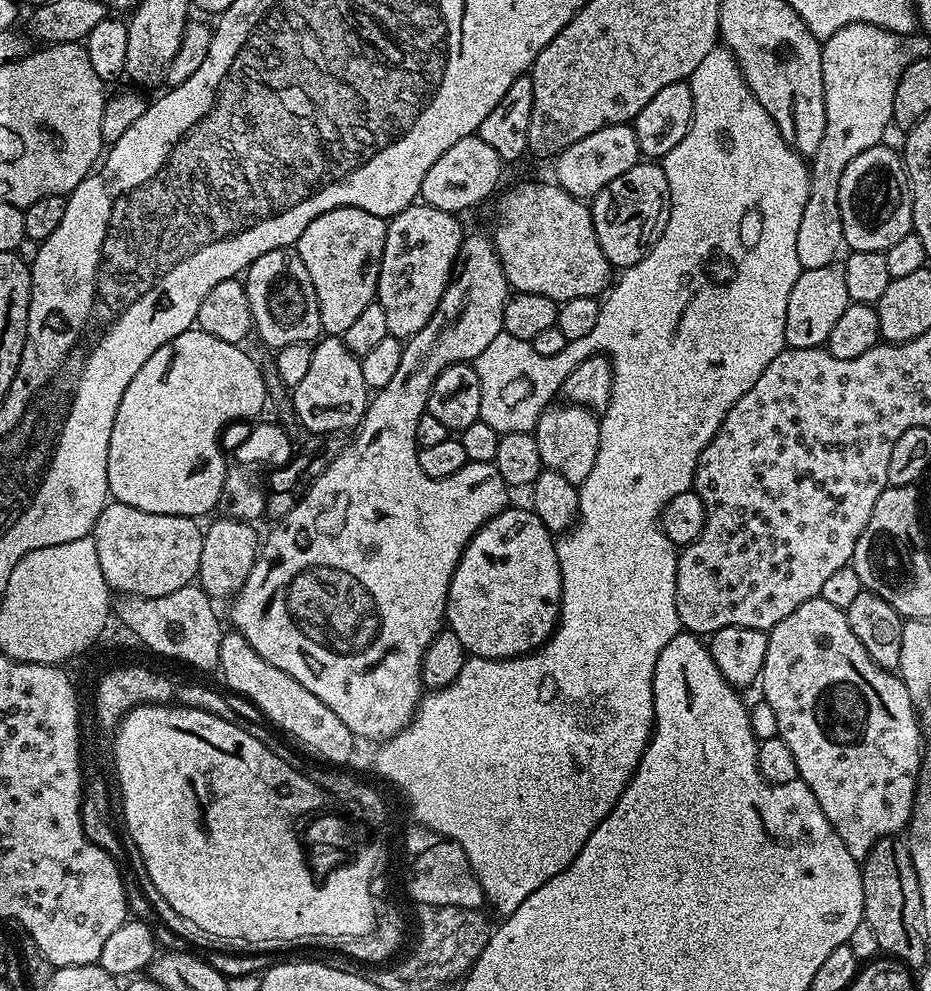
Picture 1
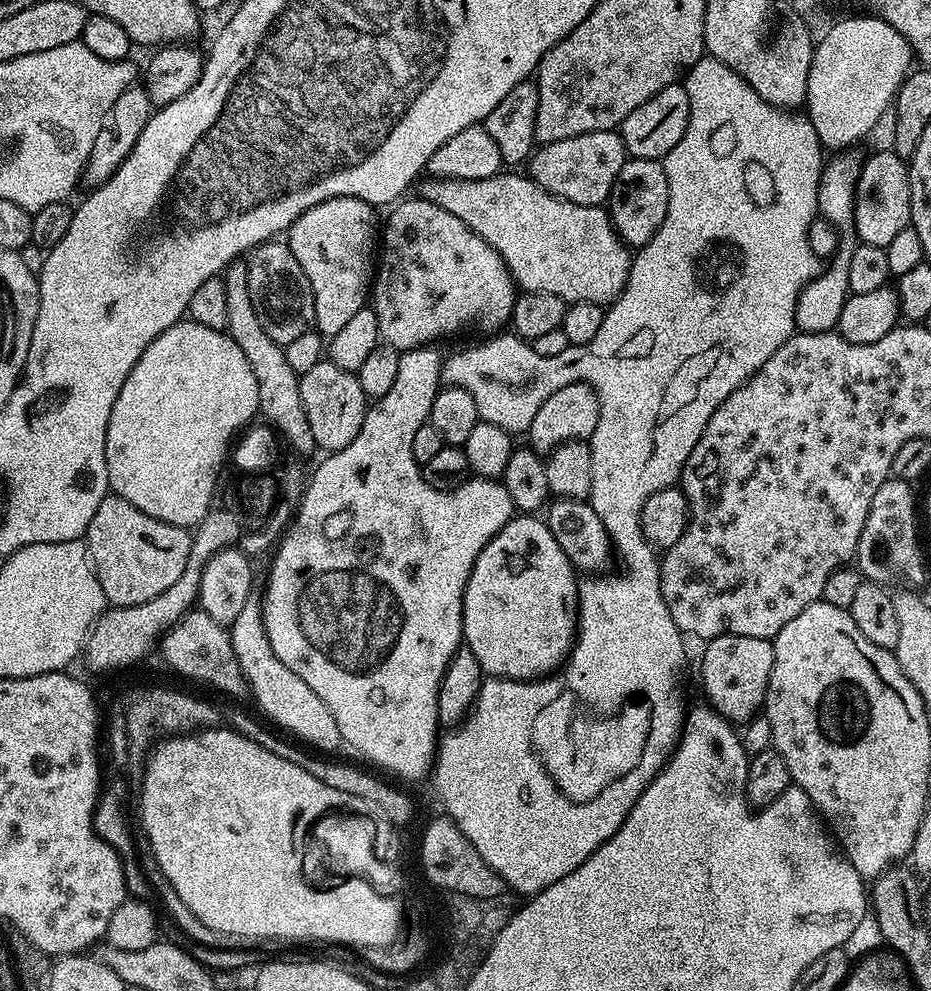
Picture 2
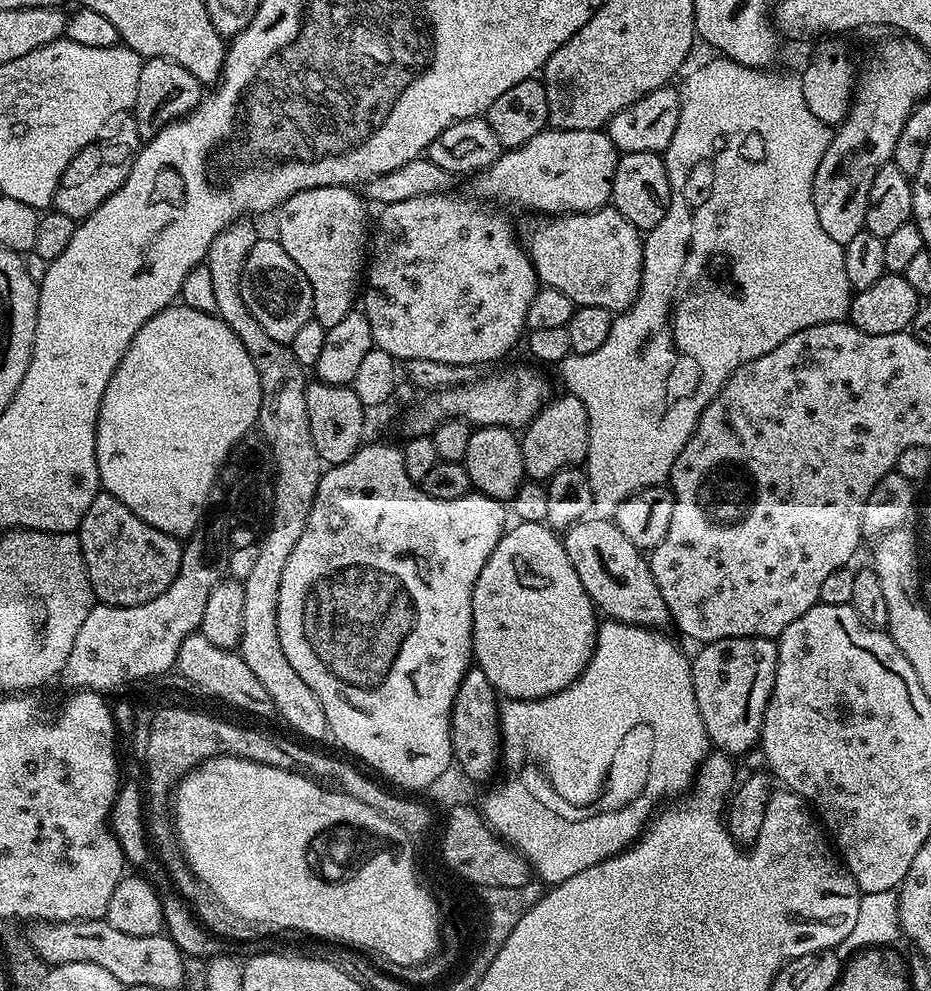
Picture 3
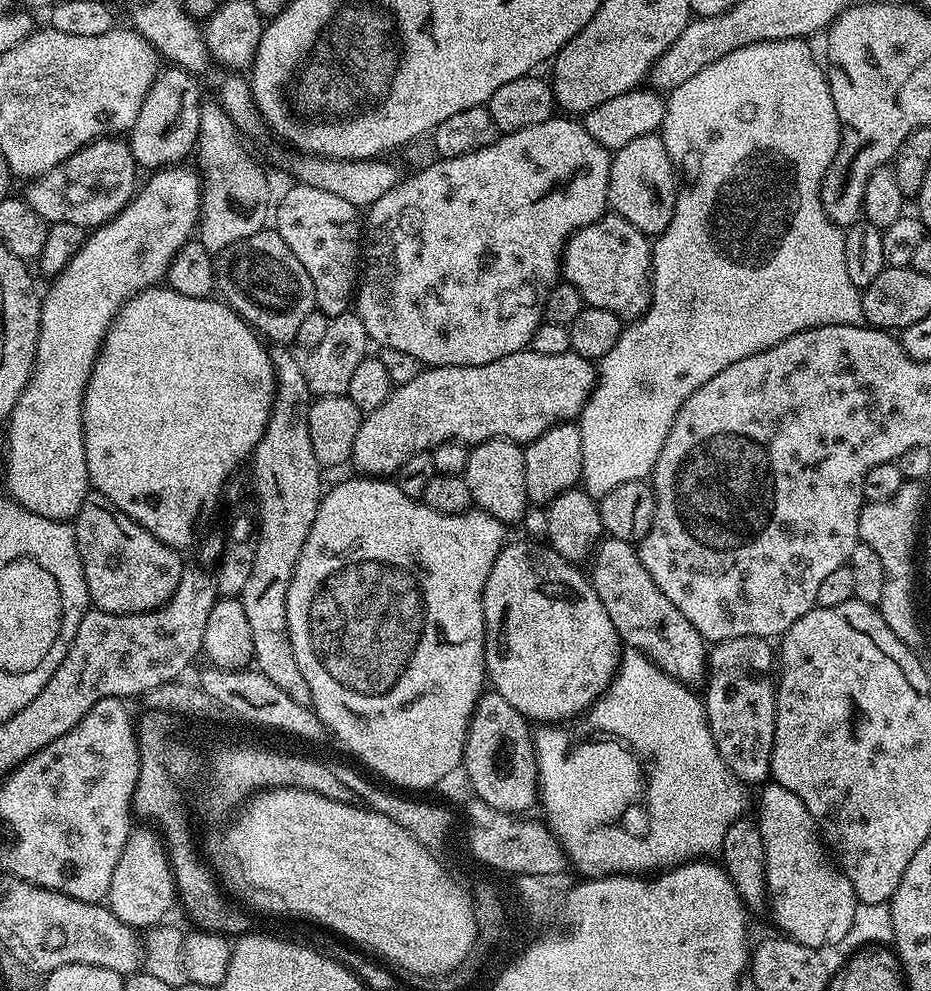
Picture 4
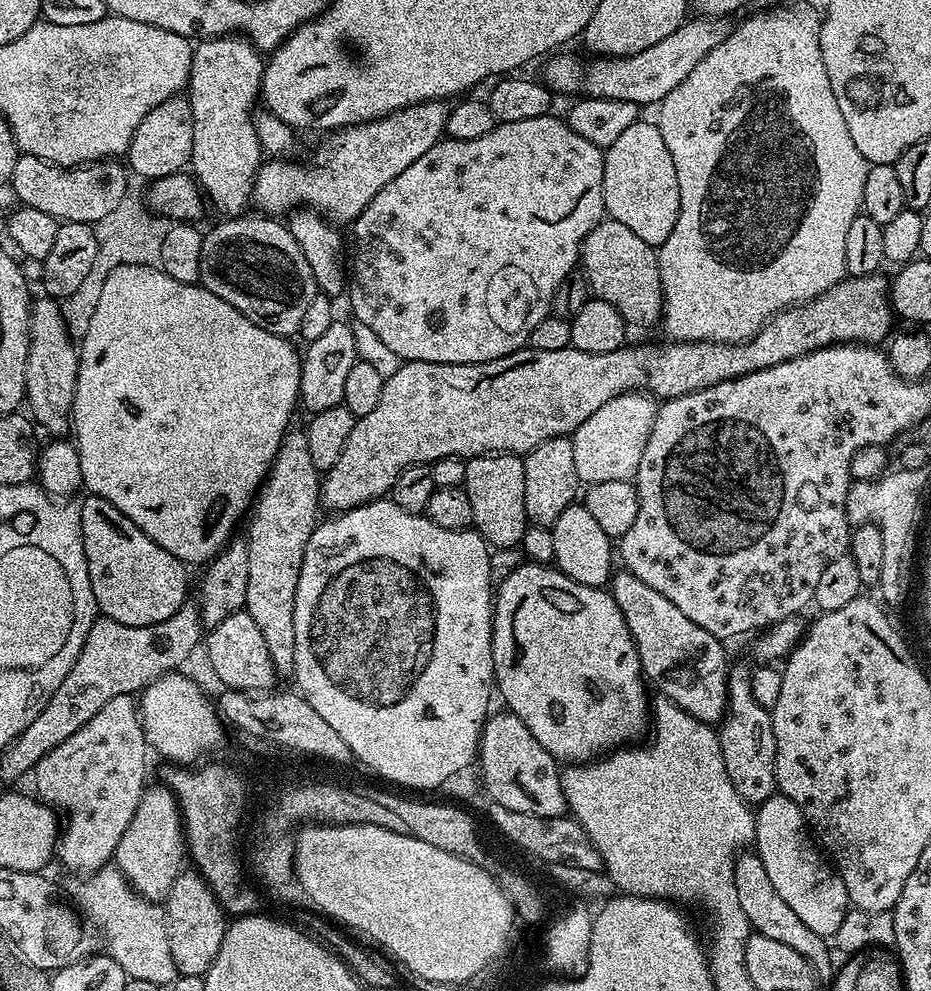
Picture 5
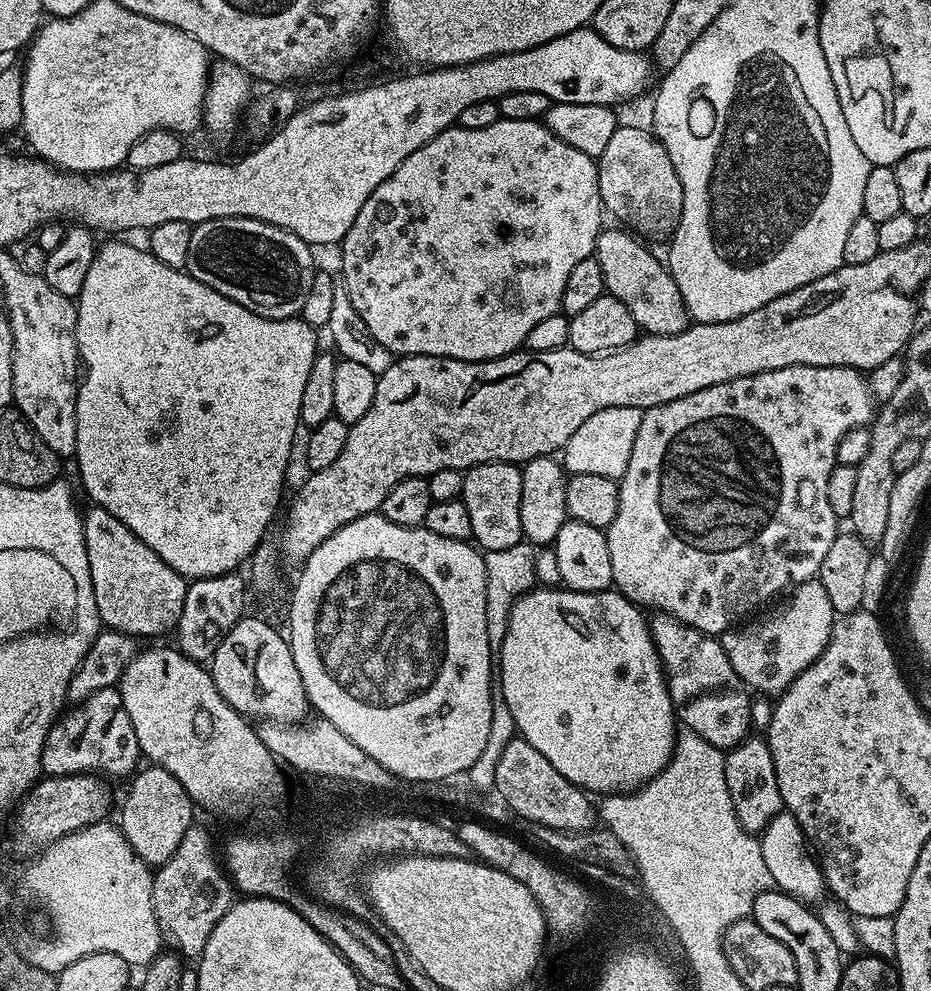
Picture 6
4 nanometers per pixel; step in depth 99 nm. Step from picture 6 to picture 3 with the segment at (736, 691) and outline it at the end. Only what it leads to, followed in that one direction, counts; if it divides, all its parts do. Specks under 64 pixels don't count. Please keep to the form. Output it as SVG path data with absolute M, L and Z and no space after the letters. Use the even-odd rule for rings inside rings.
M592 519L580 520L562 536L566 554L570 562L574 562L574 570L578 570L578 578L582 578L582 586L586 586L586 594L590 594L593 604L605 617L620 620L623 624L637 624L643 628L667 629L670 624L668 607L662 598L662 590L658 590L658 582L654 582L649 557L641 548L634 546L634 542L630 542L630 538L622 534L622 530L618 530L615 519Z

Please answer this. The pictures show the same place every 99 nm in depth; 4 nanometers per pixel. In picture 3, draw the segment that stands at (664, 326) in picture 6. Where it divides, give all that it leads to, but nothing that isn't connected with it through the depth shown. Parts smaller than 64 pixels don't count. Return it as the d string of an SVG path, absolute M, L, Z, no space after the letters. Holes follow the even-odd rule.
M605 206L597 212L569 212L548 218L526 240L526 251L536 271L536 279L545 288L562 290L577 306L602 306L602 310L625 312L640 293L644 269L644 241L641 229L635 228L616 207Z

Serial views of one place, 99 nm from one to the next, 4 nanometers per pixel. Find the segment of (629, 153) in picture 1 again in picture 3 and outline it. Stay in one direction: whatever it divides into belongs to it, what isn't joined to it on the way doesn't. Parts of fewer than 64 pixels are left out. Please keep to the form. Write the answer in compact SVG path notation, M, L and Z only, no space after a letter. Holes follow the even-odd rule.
M551 126L534 134L530 142L501 151L489 168L471 177L472 188L496 204L529 208L544 214L597 212L612 199L618 153L607 131L558 130Z

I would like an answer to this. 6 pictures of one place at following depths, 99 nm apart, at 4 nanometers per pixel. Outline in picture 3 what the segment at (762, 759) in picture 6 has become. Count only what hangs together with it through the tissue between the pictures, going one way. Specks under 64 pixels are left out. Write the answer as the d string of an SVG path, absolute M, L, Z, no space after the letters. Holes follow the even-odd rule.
M735 636L734 638L722 638L721 640L709 640L703 645L704 648L695 657L691 657L690 663L692 665L692 681L694 682L694 698L698 698L698 714L702 714L702 722L708 731L709 741L713 745L716 744L721 753L727 754L733 758L739 758L743 752L748 752L753 747L754 749L760 742L760 731L764 725L766 718L766 710L768 709L768 699L772 693L774 686L774 678L776 677L776 646L777 641L767 636Z

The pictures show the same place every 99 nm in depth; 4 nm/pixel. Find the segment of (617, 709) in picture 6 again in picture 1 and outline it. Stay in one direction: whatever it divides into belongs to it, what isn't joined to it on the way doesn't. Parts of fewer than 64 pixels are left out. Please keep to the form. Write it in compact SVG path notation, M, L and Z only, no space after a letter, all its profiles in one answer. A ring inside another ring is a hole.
M509 506L490 518L464 547L452 575L448 591L447 627L458 634L465 653L491 660L508 660L541 648L560 621L562 574L556 553L556 540L548 527L539 520L531 507Z

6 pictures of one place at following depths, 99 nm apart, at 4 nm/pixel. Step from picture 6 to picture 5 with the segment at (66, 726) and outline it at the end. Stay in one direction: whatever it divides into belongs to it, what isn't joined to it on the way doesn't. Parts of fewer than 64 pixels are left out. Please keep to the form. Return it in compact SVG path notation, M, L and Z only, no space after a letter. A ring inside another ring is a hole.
M119 696L110 698L110 702L106 702L106 706L102 706L102 710L98 710L98 714L94 714L94 718L90 718L90 722L86 722L86 726L82 726L82 730L74 730L74 734L70 734L70 738L66 738L66 742L58 742L58 746L54 746L54 750L50 750L50 754L46 754L36 763L36 767L30 773L31 779L36 779L37 793L35 792L35 795L43 803L59 810L62 816L62 811L64 811L64 816L68 819L68 825L65 828L63 825L62 835L59 837L54 852L58 860L61 860L70 871L91 874L100 868L109 867L110 861L115 857L118 842L122 842L122 834L126 834L126 826L130 826L130 818L134 818L134 810L138 808L138 802L144 793L146 787L144 771L148 768L148 756L150 757L150 749L148 743L144 741L144 728L140 725L137 701L132 696Z

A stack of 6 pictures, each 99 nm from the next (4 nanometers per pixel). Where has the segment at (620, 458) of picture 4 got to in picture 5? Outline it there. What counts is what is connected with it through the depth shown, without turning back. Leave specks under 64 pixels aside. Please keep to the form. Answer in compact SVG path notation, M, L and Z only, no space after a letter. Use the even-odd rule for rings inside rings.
M788 4L777 12L760 12L757 16L742 21L658 105L660 133L666 147L670 149L670 158L674 158L680 191L678 222L674 222L670 238L666 238L666 242L658 248L660 285L664 291L662 325L672 335L669 337L673 341L714 340L739 344L741 340L755 336L758 329L783 308L812 300L833 288L839 280L845 279L846 234L850 231L850 222L861 215L862 186L866 186L866 174L870 165L858 146L854 146L854 138L850 138L850 130L846 130L846 118L842 118L842 110L838 110L838 98L834 98L834 90L830 90L830 78L826 74L820 49L821 19L821 13L816 13L808 4ZM711 224L716 227L717 236L704 232L704 228ZM639 390L624 392L620 396L610 398L606 406L598 406L582 426L578 426L572 433L574 446L574 470L578 470L581 482L595 482L597 480L632 480L638 470L638 462L642 462L642 450L646 448L646 438L652 429L656 417L657 401L651 395Z

